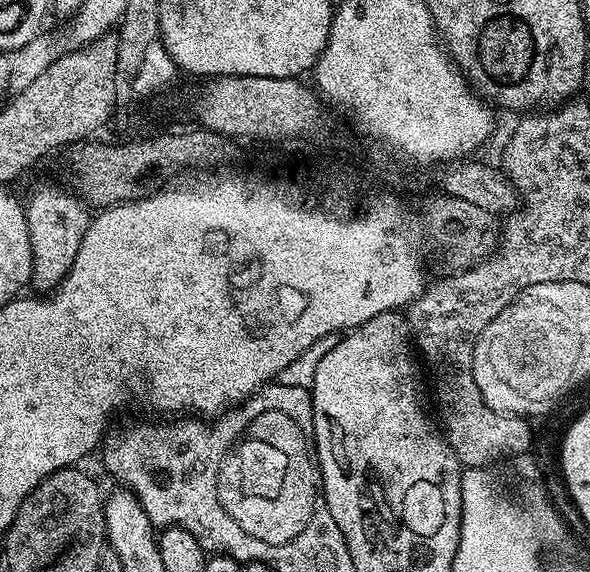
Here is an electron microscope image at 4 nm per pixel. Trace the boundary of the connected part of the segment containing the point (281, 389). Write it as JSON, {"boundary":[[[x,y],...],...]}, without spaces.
{"boundary":[[[273,381],[265,383],[250,398],[221,414],[215,421],[160,421],[164,423],[148,423],[145,427],[136,427],[133,431],[126,432],[117,443],[109,445],[108,452],[104,455],[104,463],[108,466],[109,473],[114,478],[121,479],[124,482],[121,484],[126,485],[127,490],[138,497],[142,509],[146,509],[146,517],[150,517],[153,528],[167,529],[174,527],[174,521],[186,521],[188,525],[198,529],[194,519],[196,513],[184,513],[184,495],[188,495],[186,481],[196,481],[198,475],[194,471],[198,465],[196,457],[210,455],[212,449],[214,453],[218,453],[220,449],[231,450],[236,434],[243,432],[266,406],[274,404],[301,419],[306,429],[314,417],[312,393],[307,386],[296,381]]]}

